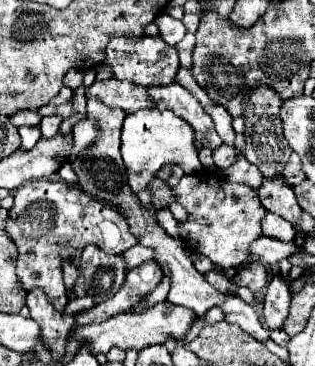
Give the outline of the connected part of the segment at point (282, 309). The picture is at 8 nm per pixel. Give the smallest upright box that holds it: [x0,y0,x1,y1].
[264,277,292,329]

